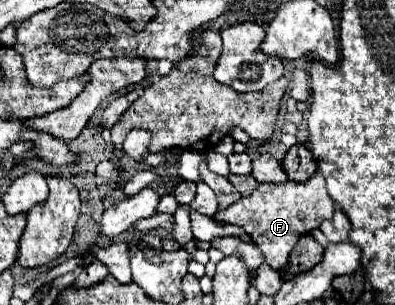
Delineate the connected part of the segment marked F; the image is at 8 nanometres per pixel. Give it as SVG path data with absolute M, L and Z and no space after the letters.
M315 172L303 184L293 184L291 180L287 184L259 184L251 196L241 198L227 210L215 212L213 220L243 228L243 232L263 250L265 262L271 268L279 270L283 268L283 264L287 264L287 256L291 254L299 238L315 230L323 220L329 220L333 216L333 210L335 202L327 192L323 174Z

